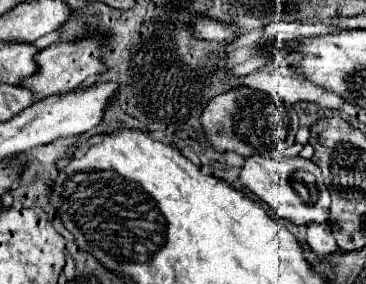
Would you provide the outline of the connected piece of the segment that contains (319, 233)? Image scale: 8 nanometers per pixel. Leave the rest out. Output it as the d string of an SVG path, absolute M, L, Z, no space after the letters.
M325 224L325 226L307 226L307 244L321 260L327 260L329 256L341 252L335 238L333 238L333 232L331 232L329 224Z

